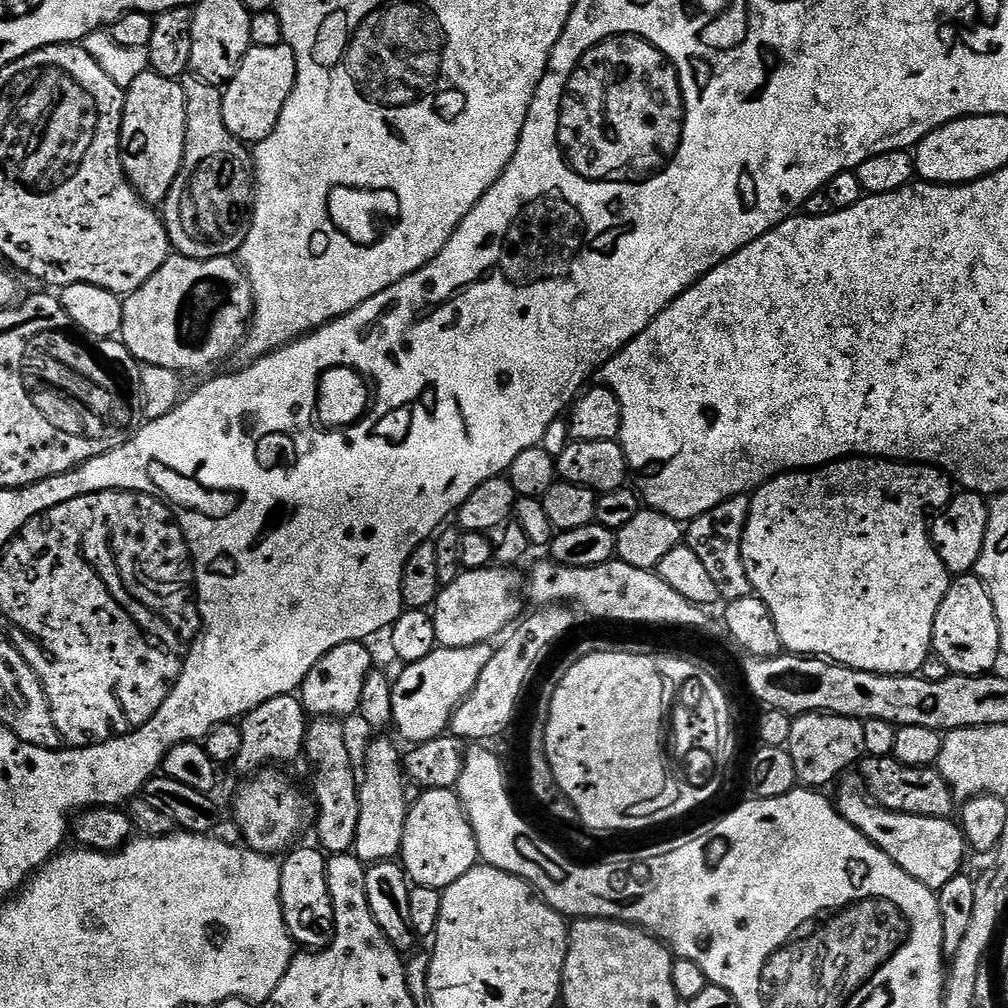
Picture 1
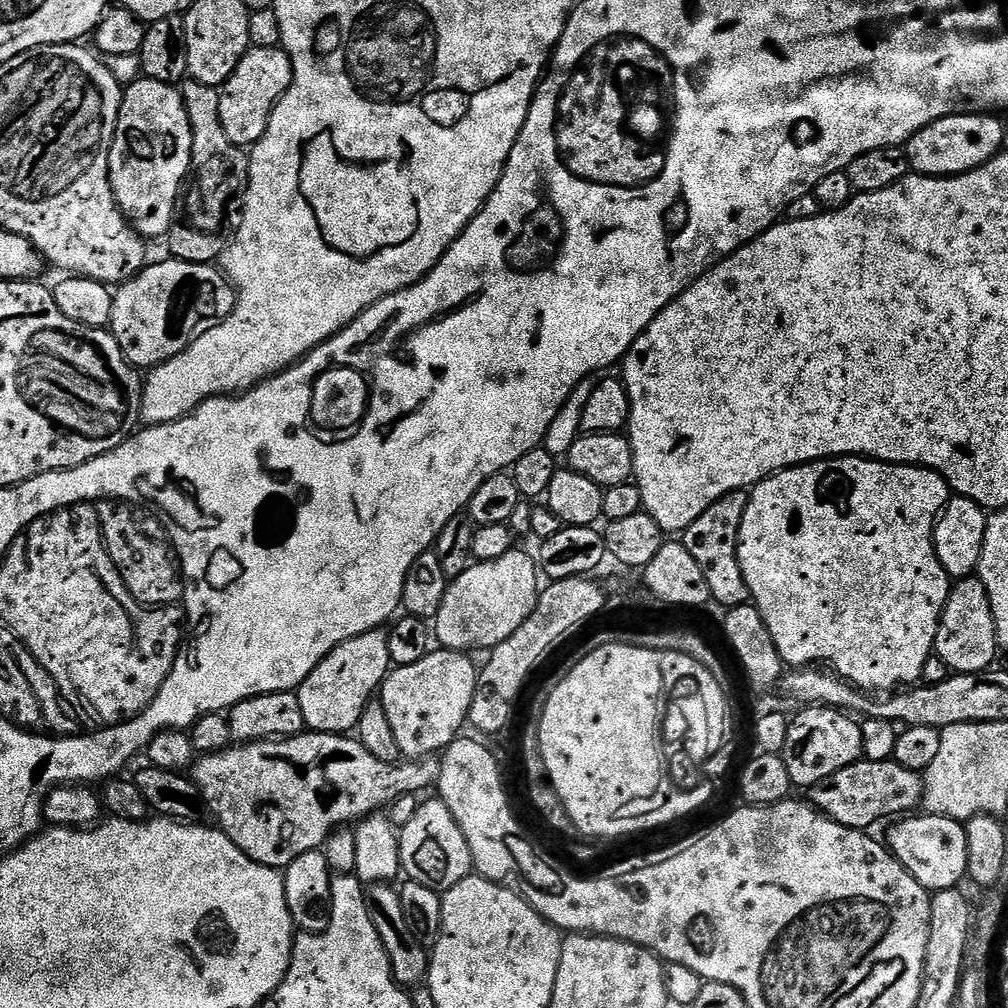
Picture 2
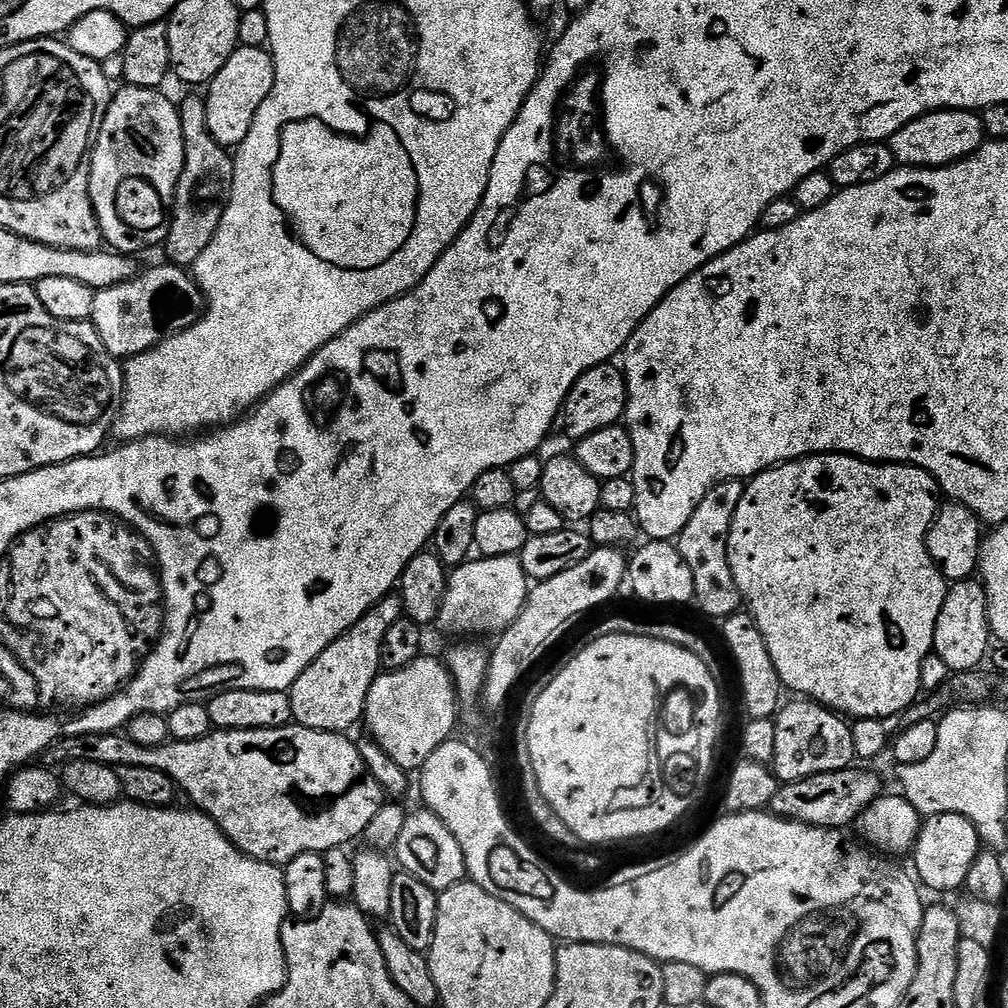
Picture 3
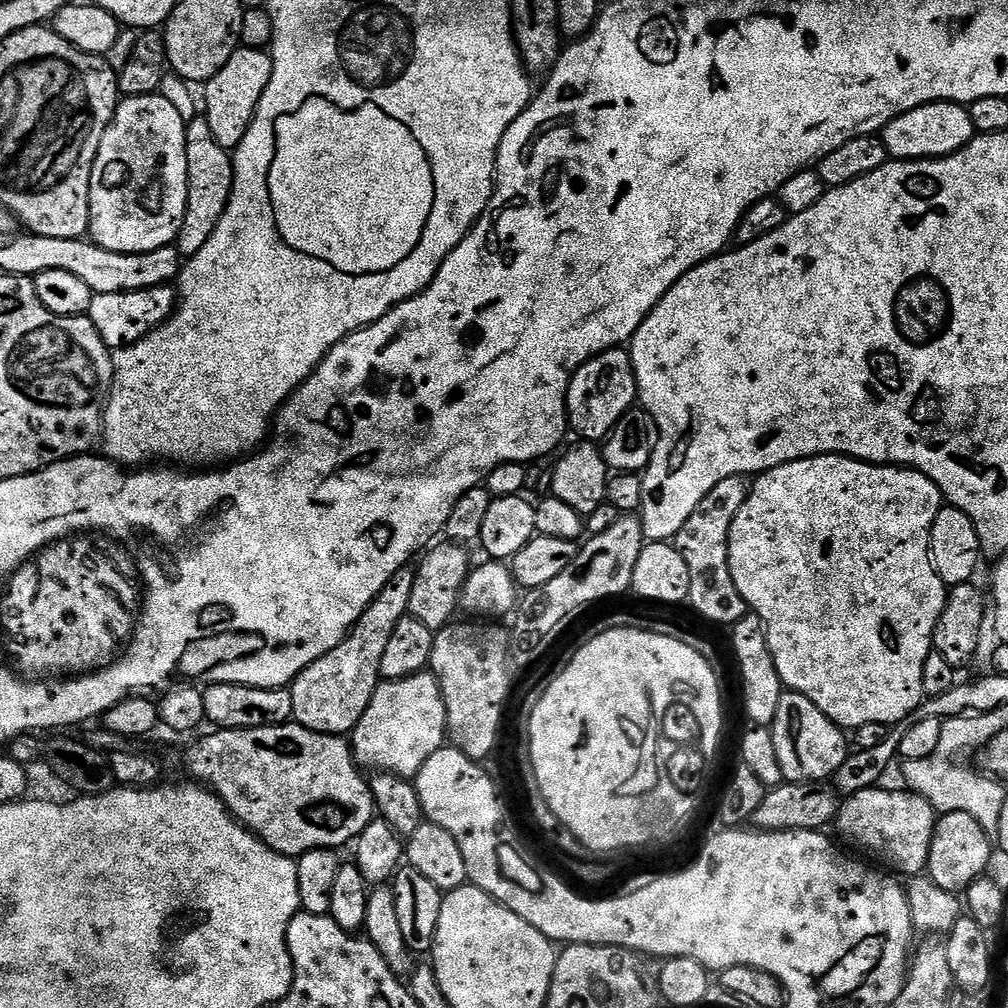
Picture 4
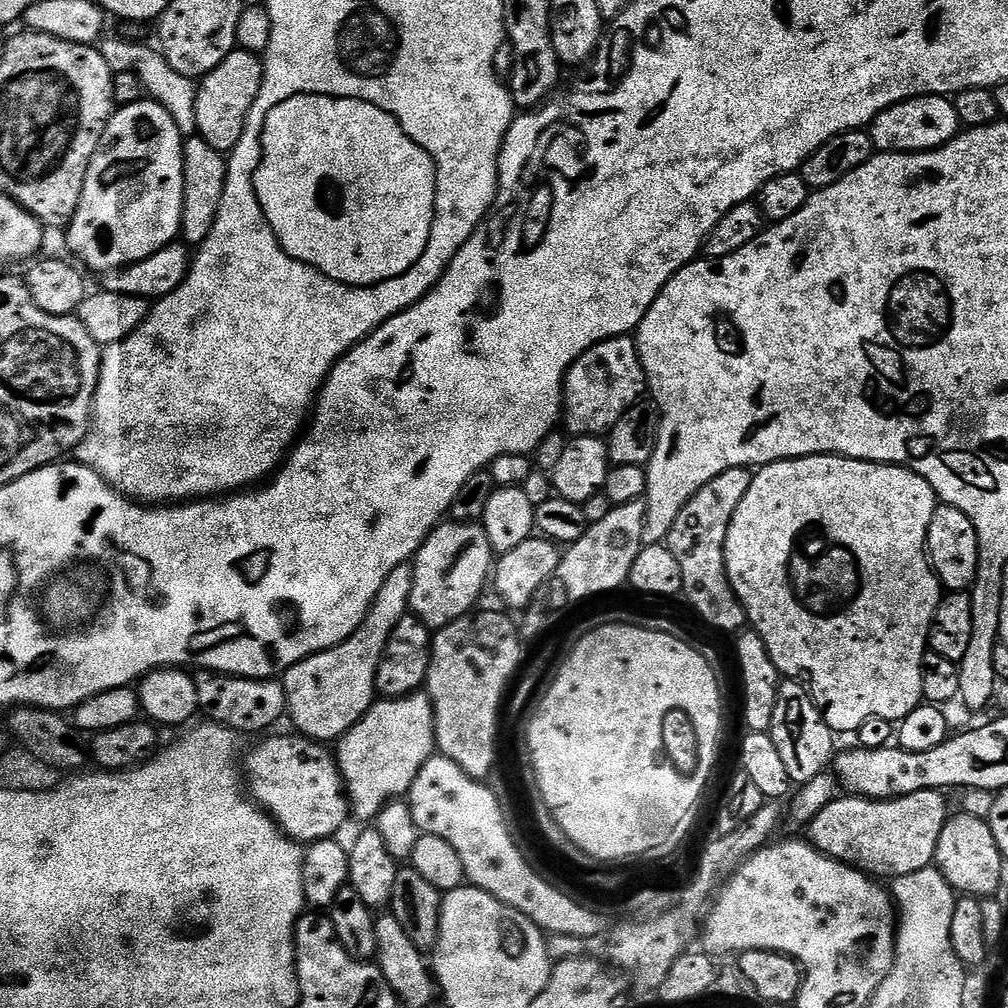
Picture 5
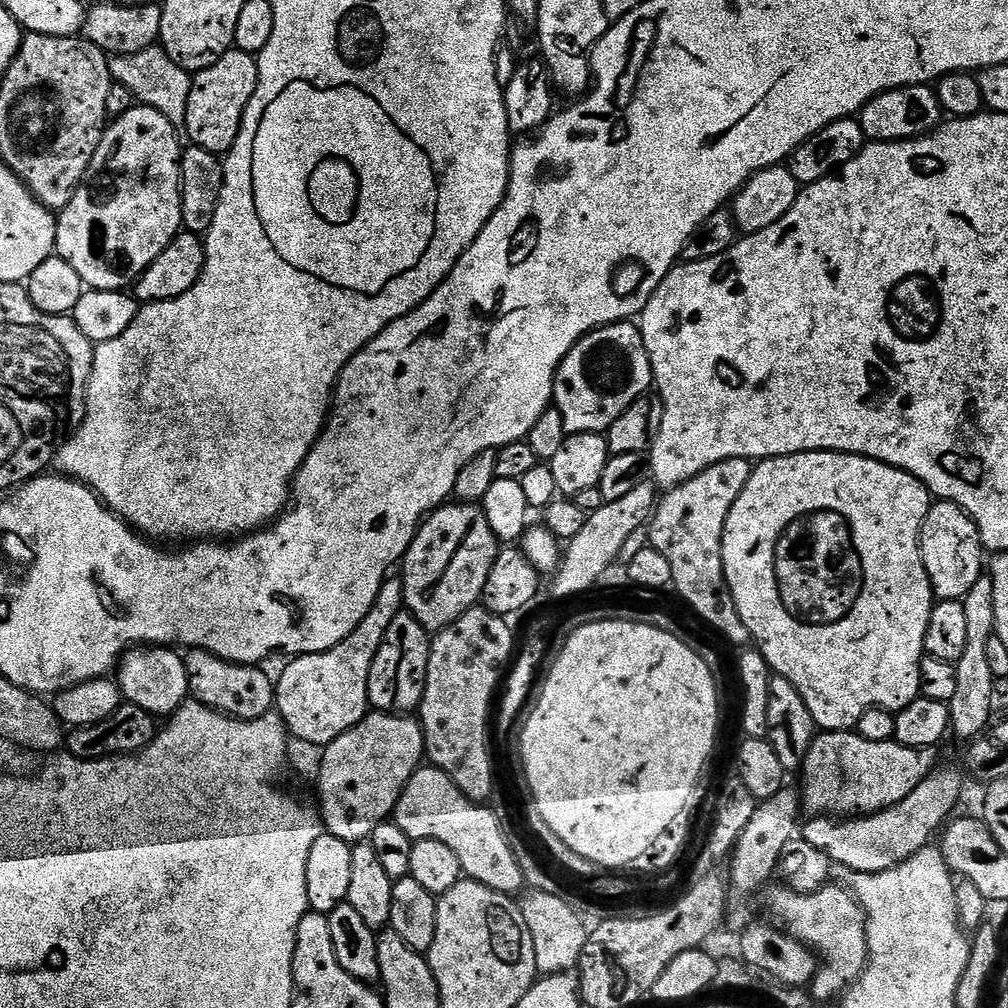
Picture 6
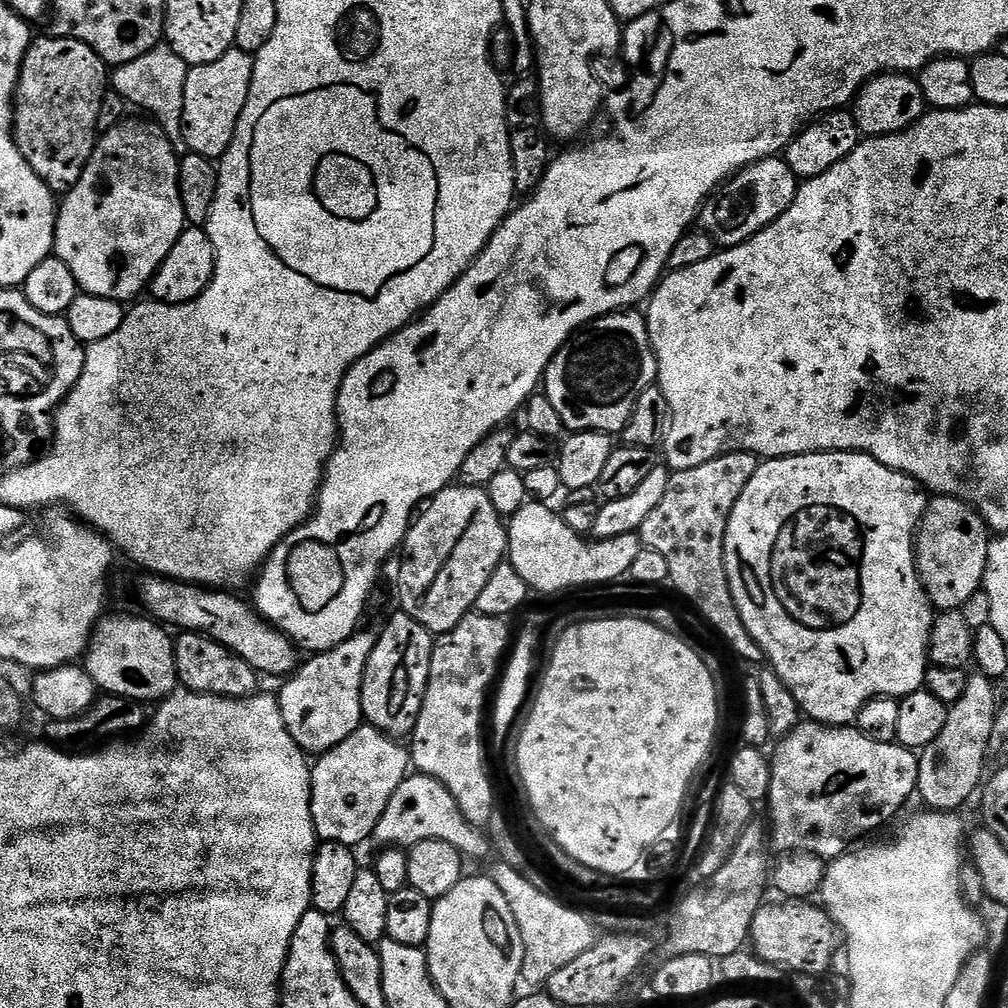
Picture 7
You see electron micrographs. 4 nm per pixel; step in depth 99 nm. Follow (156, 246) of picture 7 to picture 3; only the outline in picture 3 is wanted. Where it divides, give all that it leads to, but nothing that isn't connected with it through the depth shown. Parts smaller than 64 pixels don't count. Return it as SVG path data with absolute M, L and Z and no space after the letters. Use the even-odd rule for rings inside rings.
M124 86L112 98L112 105L104 119L104 129L92 153L92 204L100 220L105 241L112 242L115 251L141 254L155 244L163 245L172 233L174 209L178 204L180 176L184 172L184 124L175 103L164 97L163 91L154 88Z

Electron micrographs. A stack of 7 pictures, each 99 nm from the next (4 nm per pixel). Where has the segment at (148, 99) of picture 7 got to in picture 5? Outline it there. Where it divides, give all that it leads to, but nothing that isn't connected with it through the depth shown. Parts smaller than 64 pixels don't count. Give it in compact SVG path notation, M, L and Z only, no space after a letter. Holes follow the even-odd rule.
M110 36L101 41L99 50L113 74L134 71L139 75L151 99L157 100L174 118L181 137L187 138L197 133L194 118L195 81L189 76L178 74L162 52L140 44L130 44L120 38L110 38Z

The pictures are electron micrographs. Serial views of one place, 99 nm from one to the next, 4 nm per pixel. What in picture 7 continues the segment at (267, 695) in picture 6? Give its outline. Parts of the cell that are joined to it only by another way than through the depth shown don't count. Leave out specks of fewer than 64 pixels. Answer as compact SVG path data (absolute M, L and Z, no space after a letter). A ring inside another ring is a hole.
M184 630L179 635L174 640L174 666L177 681L183 687L192 692L203 692L205 696L225 696L235 700L257 695L259 688L256 687L262 681L262 676L252 669L250 662L201 632Z

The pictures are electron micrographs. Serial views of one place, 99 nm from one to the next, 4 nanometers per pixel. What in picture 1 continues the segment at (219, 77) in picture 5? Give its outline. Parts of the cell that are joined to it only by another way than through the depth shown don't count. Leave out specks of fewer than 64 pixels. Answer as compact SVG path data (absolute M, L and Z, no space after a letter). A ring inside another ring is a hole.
M282 43L278 46L249 48L247 54L242 58L242 66L238 66L234 78L228 81L222 92L222 118L226 118L226 130L230 130L230 134L234 134L234 138L245 146L259 144L272 133L274 126L278 126L282 106L286 106L286 98L290 98L295 85L296 55L290 45Z

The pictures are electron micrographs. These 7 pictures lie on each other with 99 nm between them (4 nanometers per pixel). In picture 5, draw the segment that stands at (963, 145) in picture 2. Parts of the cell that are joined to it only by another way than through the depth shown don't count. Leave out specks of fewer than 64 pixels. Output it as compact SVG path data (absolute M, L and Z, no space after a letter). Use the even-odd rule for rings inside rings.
M916 96L912 100L903 100L878 114L870 125L872 147L877 153L882 152L929 152L932 148L941 148L946 142L953 140L962 125L956 105L946 96Z

